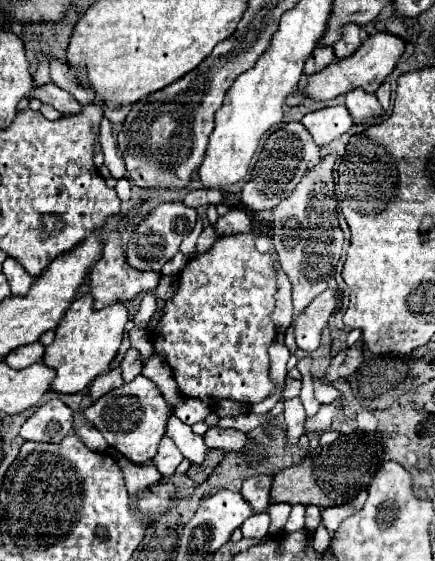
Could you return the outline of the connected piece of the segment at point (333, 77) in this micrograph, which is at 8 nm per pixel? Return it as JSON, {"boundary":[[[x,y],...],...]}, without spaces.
{"boundary":[[[378,32],[374,36],[368,36],[362,42],[362,46],[358,48],[358,52],[354,52],[354,56],[332,62],[322,72],[312,74],[308,78],[310,84],[304,92],[306,92],[306,96],[310,96],[314,100],[336,98],[340,94],[346,94],[350,90],[354,90],[354,88],[362,88],[362,90],[374,94],[378,90],[378,86],[386,80],[386,76],[396,68],[396,64],[402,58],[404,52],[406,52],[406,42],[400,36],[394,36],[394,34],[388,34],[388,32]]]}

